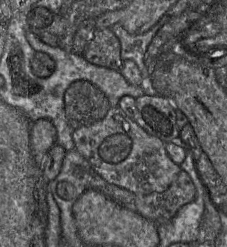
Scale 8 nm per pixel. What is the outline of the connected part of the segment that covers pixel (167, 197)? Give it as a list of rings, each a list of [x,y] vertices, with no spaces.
[[[87,170],[81,173],[80,176],[82,182],[86,185],[87,189],[94,189],[120,205],[140,214],[142,217],[154,222],[156,225],[165,224],[171,221],[178,211],[185,205],[191,203],[196,198],[196,187],[189,176],[189,174],[180,170],[176,178],[173,180],[171,185],[163,192],[151,193],[147,195],[135,194],[127,189],[121,188],[106,181],[94,170]]]

